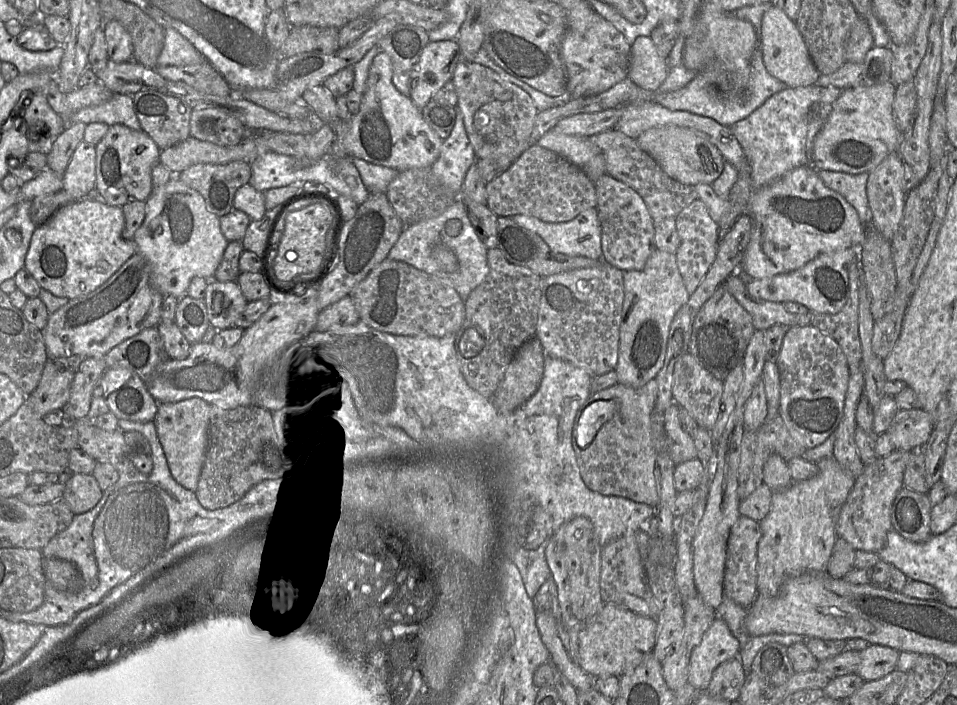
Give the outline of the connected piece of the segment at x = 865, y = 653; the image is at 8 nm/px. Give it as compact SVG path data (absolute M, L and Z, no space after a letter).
M869 645L859 651L861 663L856 674L864 681L881 679L896 669L899 653L891 647Z

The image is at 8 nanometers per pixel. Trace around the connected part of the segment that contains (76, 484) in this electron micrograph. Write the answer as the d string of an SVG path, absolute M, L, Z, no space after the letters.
M75 473L66 478L62 498L75 515L94 508L101 500L103 492L92 474Z

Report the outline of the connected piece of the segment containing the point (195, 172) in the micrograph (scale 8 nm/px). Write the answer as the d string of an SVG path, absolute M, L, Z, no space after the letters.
M232 161L192 165L181 172L179 179L202 195L209 211L222 217L233 210L237 190L249 183L251 176L251 163Z

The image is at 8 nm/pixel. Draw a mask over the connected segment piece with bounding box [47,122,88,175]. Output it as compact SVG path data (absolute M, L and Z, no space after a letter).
M83 122L67 125L47 154L47 168L59 175L64 175L75 149L83 141L87 125Z

